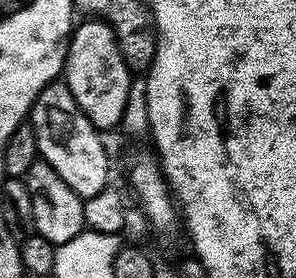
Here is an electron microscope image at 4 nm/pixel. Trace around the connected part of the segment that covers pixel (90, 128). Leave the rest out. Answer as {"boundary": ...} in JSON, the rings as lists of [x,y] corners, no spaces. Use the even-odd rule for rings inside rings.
{"boundary":[[[65,81],[49,83],[38,94],[28,121],[34,127],[38,142],[39,156],[82,200],[96,197],[96,193],[107,190],[110,179],[110,159],[106,156],[106,147],[102,144],[103,136],[97,127],[88,121],[88,117],[76,105],[76,97],[72,97],[72,89],[68,89]]]}

